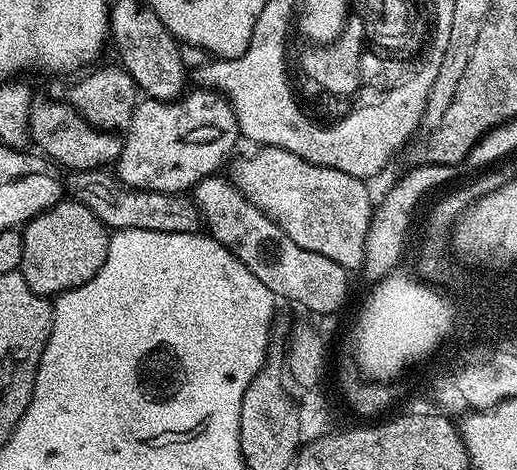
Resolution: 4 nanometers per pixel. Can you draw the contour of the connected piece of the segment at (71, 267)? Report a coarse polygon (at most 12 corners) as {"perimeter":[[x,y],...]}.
{"perimeter":[[74,198],[28,220],[19,271],[54,298],[89,282],[111,236]]}

